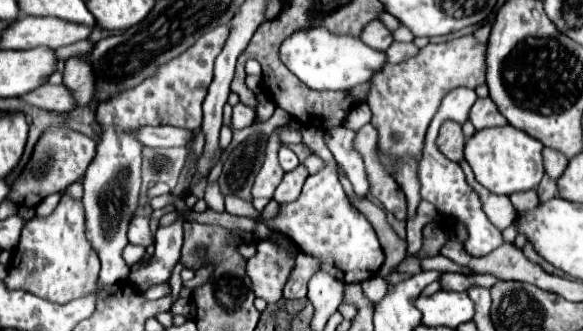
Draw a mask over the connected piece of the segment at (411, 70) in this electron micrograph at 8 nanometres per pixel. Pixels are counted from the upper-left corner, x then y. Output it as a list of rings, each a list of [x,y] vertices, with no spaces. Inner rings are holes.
[[[464,35],[460,39],[452,39],[446,43],[430,43],[420,53],[408,61],[402,61],[398,65],[386,65],[382,71],[378,71],[372,77],[372,87],[368,95],[368,105],[372,109],[372,125],[378,129],[378,145],[382,151],[392,153],[400,165],[398,165],[398,177],[396,183],[406,193],[408,201],[408,219],[416,215],[416,209],[420,205],[420,193],[418,193],[418,177],[416,177],[416,161],[424,147],[426,129],[442,101],[442,97],[456,89],[456,87],[468,87],[476,89],[484,83],[486,77],[486,45],[478,43],[474,35]]]

